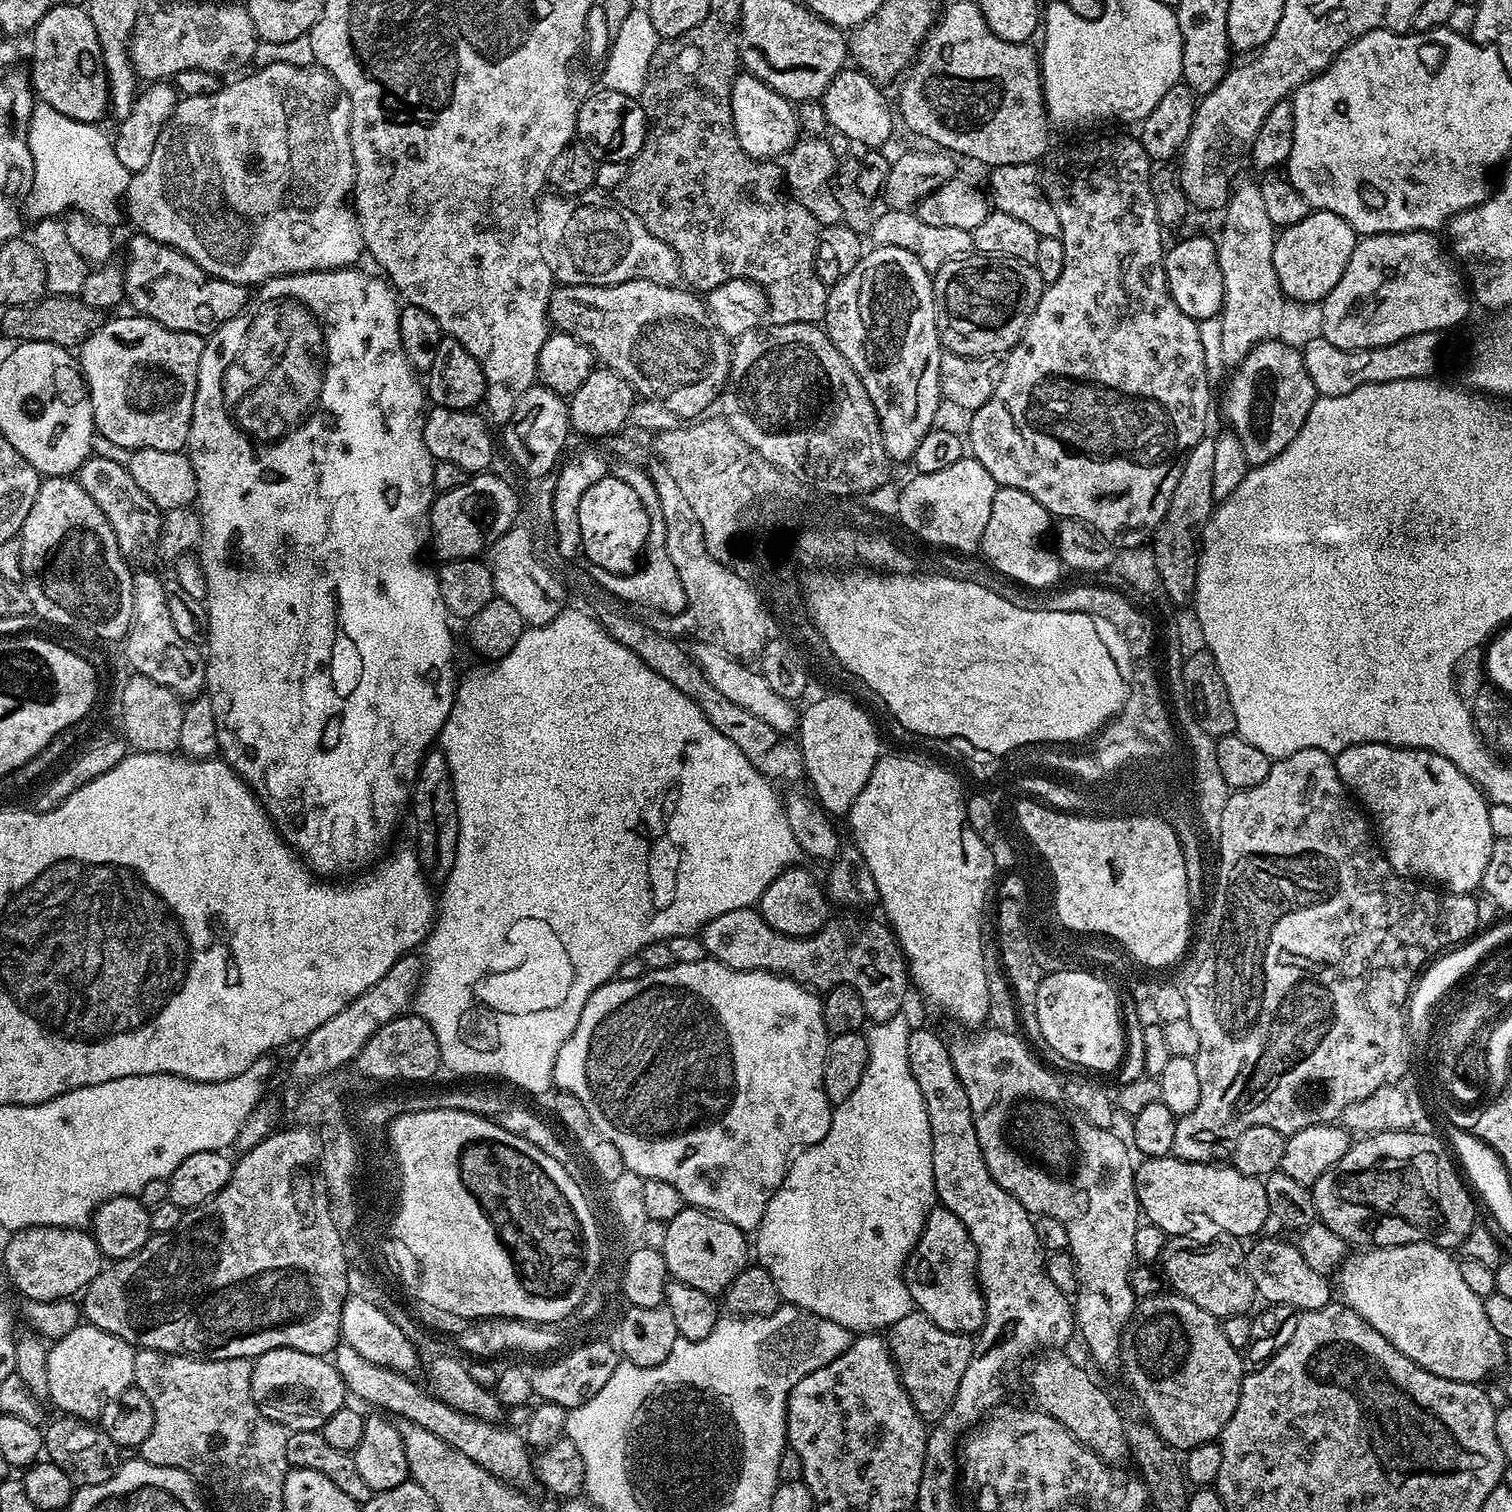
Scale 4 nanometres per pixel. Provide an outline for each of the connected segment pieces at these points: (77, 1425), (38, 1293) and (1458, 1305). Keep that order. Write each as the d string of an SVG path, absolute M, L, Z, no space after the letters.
M57 1415L52 1425L43 1429L44 1452L47 1459L57 1464L72 1479L76 1486L98 1486L110 1482L122 1463L122 1449L95 1423L80 1419L79 1416Z
M22 1228L9 1236L12 1237L4 1248L4 1268L13 1286L22 1295L29 1296L29 1301L75 1297L83 1293L89 1282L102 1271L100 1247L91 1231L80 1228Z
M1410 1243L1400 1247L1371 1249L1360 1255L1358 1258L1349 1257L1339 1269L1341 1297L1348 1307L1354 1309L1368 1325L1374 1326L1400 1353L1406 1354L1427 1372L1467 1384L1487 1381L1487 1376L1495 1368L1503 1366L1506 1341L1494 1331L1494 1326L1490 1326L1483 1299L1467 1288L1460 1263L1452 1258L1453 1253L1449 1249L1436 1247L1432 1243Z

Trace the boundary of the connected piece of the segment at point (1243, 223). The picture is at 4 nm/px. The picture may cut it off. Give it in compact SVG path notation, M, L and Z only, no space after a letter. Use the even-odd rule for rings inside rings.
M1243 180L1233 187L1225 204L1222 234L1216 244L1223 280L1223 306L1219 317L1222 360L1228 368L1239 365L1256 344L1277 337L1286 301L1273 268L1276 227L1266 213L1259 185L1254 180Z

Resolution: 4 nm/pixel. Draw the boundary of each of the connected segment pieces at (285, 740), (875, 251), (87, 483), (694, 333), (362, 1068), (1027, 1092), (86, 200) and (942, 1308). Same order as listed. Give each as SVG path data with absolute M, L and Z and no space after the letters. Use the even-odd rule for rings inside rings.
M349 266L349 267L347 267L347 268L337 268L337 269L335 269L335 270L329 270L329 271L326 271L326 272L293 272L293 273L292 273L292 274L291 274L291 275L288 275L288 276L275 276L275 277L274 277L274 278L273 278L273 279L272 279L272 280L265 280L265 281L264 281L264 283L263 283L263 284L261 284L261 285L259 285L259 287L257 287L257 288L256 288L256 289L255 289L255 292L254 292L254 295L253 295L253 296L252 296L252 297L251 297L251 300L250 300L250 303L249 303L249 304L248 304L248 305L247 305L247 307L245 307L245 309L244 309L244 311L243 311L243 312L239 312L239 313L238 313L238 315L237 315L237 316L235 316L235 317L234 317L234 318L230 318L230 319L229 319L229 320L228 320L228 321L226 321L226 323L224 323L224 324L223 324L223 326L222 326L222 327L221 327L221 328L220 328L220 329L218 329L218 330L217 330L217 332L213 332L213 333L212 333L212 335L211 335L211 336L209 336L209 337L207 337L207 340L206 340L206 343L205 343L205 346L204 346L204 349L203 349L203 350L202 350L202 358L201 358L201 359L200 359L200 369L199 369L199 370L198 370L198 386L197 386L197 387L196 387L196 397L195 397L195 398L194 398L194 414L193 414L193 415L192 415L192 421L191 421L191 422L190 422L190 431L189 431L189 432L188 432L188 443L187 443L187 445L186 445L186 455L187 455L187 457L188 457L188 459L189 459L189 460L191 460L191 462L192 462L192 465L193 465L193 466L194 466L194 474L195 474L195 475L196 475L196 494L197 494L197 497L198 497L198 511L199 511L199 514L200 514L200 525L201 525L201 526L202 526L202 534L201 534L201 535L200 535L200 543L199 543L199 545L198 545L198 555L199 555L199 558L200 558L200 565L201 565L201 566L202 566L202 570L203 570L203 571L204 571L204 577L205 577L205 578L206 578L206 586L207 586L207 587L208 587L208 599L207 599L207 601L206 601L206 607L207 607L207 609L208 609L208 634L207 634L207 637L206 637L206 694L207 694L207 695L208 695L208 697L209 697L209 698L210 698L210 702L211 702L211 703L212 703L212 705L213 705L213 706L214 706L214 722L215 722L215 723L216 723L216 737L217 737L217 738L218 738L218 752L219 752L219 755L220 755L220 756L221 756L221 757L222 757L222 759L223 759L223 761L224 761L224 763L226 763L226 764L228 764L228 765L229 765L229 766L231 766L231 767L232 767L232 768L233 768L233 769L234 769L234 770L235 770L235 771L236 771L236 772L237 772L237 774L239 774L239 776L241 776L241 777L242 777L242 778L243 778L243 779L244 779L244 783L245 783L245 784L247 784L247 785L248 785L248 787L249 787L249 788L251 788L251 790L252 790L252 793L254 793L254 794L255 794L255 796L256 796L256 799L257 799L257 800L259 800L259 802L260 802L260 807L261 807L261 808L263 808L263 809L264 809L264 811L265 811L265 812L267 812L267 813L268 813L268 816L269 816L269 817L270 817L270 818L271 818L271 820L272 820L272 823L273 823L273 824L275 824L275 825L276 825L276 831L277 831L277 832L279 832L279 833L280 833L280 835L281 835L281 837L282 837L282 839L283 839L283 841L284 841L284 843L285 843L285 844L287 844L287 845L289 845L289 846L291 846L291 847L292 847L292 848L293 848L293 849L295 849L295 851L296 851L296 852L297 852L297 853L299 853L299 855L300 855L300 856L301 856L301 857L302 857L302 859L303 859L303 861L304 861L304 863L305 863L305 864L307 864L307 865L308 865L308 867L309 867L309 869L311 869L311 871L312 871L312 872L313 872L313 873L315 873L315 875L316 875L316 876L317 876L317 877L320 877L320 878L332 878L332 877L335 877L335 876L332 876L332 875L334 875L334 874L335 874L335 872L352 872L352 871L354 871L354 870L355 870L355 868L364 868L364 867L366 867L366 868L365 868L365 869L367 869L367 868L368 868L368 867L369 867L369 865L371 865L371 864L372 864L372 863L373 863L373 861L375 861L375 860L376 860L376 859L377 859L377 857L379 857L379 856L380 856L380 855L381 855L381 852L380 852L380 848L384 848L384 847L386 847L386 846L387 846L387 844L388 844L388 839L390 839L390 838L391 838L391 836L392 836L392 831L394 831L394 830L395 830L395 828L396 828L396 823L398 823L398 822L399 822L399 820L400 820L400 815L402 815L402 814L403 814L403 812L404 812L404 815L405 815L405 812L406 812L406 809L407 809L407 808L408 808L408 807L409 807L409 804L410 804L410 785L411 785L411 784L412 784L412 783L413 783L413 782L415 782L415 780L416 780L416 772L417 772L417 770L419 770L419 768L420 768L420 761L421 761L421 759L422 759L422 757L423 757L423 756L424 756L424 755L426 755L426 754L427 754L427 753L428 753L428 751L429 751L429 750L430 750L430 749L431 749L431 748L432 748L432 747L433 747L433 745L435 745L435 744L436 744L436 743L437 743L437 740L438 740L438 737L439 737L439 735L440 735L440 732L441 732L441 731L442 731L442 730L443 730L443 729L444 729L444 723L445 723L445 722L446 722L446 718L447 718L447 717L448 717L448 715L449 715L449 714L450 714L450 710L451 710L451 709L452 709L452 701L453 701L453 700L455 700L455 698L456 698L456 690L457 690L457 687L458 687L458 684L457 684L457 681L456 681L456 680L455 680L455 679L454 679L454 680L453 680L453 681L452 681L452 632L451 632L451 630L450 630L450 629L448 629L448 620L449 620L449 621L450 621L450 613L449 613L449 611L448 611L448 607L446 607L446 606L445 606L445 605L444 605L444 603L443 603L443 602L442 602L442 598L441 598L441 597L440 597L440 582L439 582L439 579L438 579L438 576L437 576L437 573L436 573L436 572L435 572L435 571L432 571L432 572L427 572L427 570L426 570L426 569L424 569L424 568L423 568L423 566L422 566L422 565L420 565L420 551L422 551L422 550L423 550L423 548L426 548L426 545L427 545L427 544L428 544L428 543L429 543L429 540L430 540L430 536L429 536L429 533L428 533L428 532L427 532L427 531L426 531L426 529L427 529L427 528L428 528L428 527L429 527L429 523L428 523L428 513L429 513L429 512L431 512L431 511L432 511L432 501L433 501L433 499L434 499L434 461L433 461L433 459L432 459L432 455L431 455L431 454L430 454L430 450L426 450L426 442L425 442L425 441L424 441L424 418L425 418L425 415L426 415L426 388L425 388L425 385L424 385L424 384L423 384L423 383L422 383L422 380L421 380L421 377L420 377L420 376L419 376L419 375L418 375L418 373L417 373L417 371L416 371L416 369L415 369L415 368L413 368L413 366L412 366L412 364L411 364L411 363L410 363L410 361L408 361L408 355L406 355L406 353L405 353L405 352L404 352L404 347L403 347L403 346L402 346L402 342L401 342L401 341L400 341L400 308L399 308L399 307L398 307L398 303L397 303L397 304L396 304L396 300L397 300L397 297L396 297L396 296L395 296L395 295L394 295L394 289L393 289L393 287L392 287L392 285L391 285L391 283L389 283L389 281L388 281L388 280L387 280L387 279L385 279L385 277L384 277L384 276L383 276L383 275L380 275L380 274L375 274L375 275L376 275L376 276L371 276L371 274L370 274L370 273L368 273L368 272L359 272L359 270L358 270L358 269L359 269L359 267L356 267L356 266ZM232 344L233 344L233 346L234 346L234 347L236 347L236 348L240 348L240 349L238 349L238 350L237 350L237 352L236 352L236 353L232 353Z
M872 246L863 258L828 293L828 309L823 323L832 344L858 374L880 423L882 446L889 461L911 461L918 442L937 423L936 411L942 405L940 390L940 358L942 345L936 329L936 296L932 292L933 277L910 254L898 246Z
M95 454L88 457L78 473L78 482L94 498L98 510L106 514L110 526L114 530L114 538L118 538L120 553L129 562L135 560L157 559L160 547L160 531L164 521L162 510L138 487L138 482L130 478L130 470L118 462L110 462L110 458L102 458Z
M623 280L620 284L560 284L552 289L552 297L548 299L548 314L553 329L578 338L590 349L593 357L603 367L609 368L611 372L623 378L631 386L637 397L660 401L661 404L666 406L666 410L670 410L678 418L684 418L684 416L696 418L701 414L707 413L708 411L706 410L711 404L713 407L717 403L724 385L728 383L728 371L732 365L732 344L729 337L725 336L715 324L710 322L709 317L706 315L705 301L701 297L699 300L695 295L699 296L695 291L689 290L684 286L659 284L649 280ZM608 296L610 296L610 310L604 308L604 298L608 302Z
M403 1014L377 1028L376 1033L364 1043L364 1048L354 1061L355 1071L363 1076L379 1082L385 1080L428 1080L436 1071L441 1071L440 1051L438 1050L438 1038L434 1038L434 1030L430 1030L428 1023L415 1014Z
M991 1026L973 1032L976 1032L973 1036L954 1037L953 1040L950 1040L948 1049L950 1050L950 1058L954 1062L954 1070L966 1090L966 1098L970 1098L970 1110L974 1118L974 1130L978 1134L978 1146L982 1150L982 1158L986 1162L986 1166L990 1170L994 1182L998 1182L998 1186L1002 1186L1002 1190L1006 1190L1011 1196L1016 1196L1018 1202L1022 1202L1022 1206L1028 1213L1033 1217L1049 1216L1058 1222L1062 1222L1062 1226L1066 1226L1066 1234L1070 1238L1068 1251L1076 1259L1076 1273L1080 1279L1080 1287L1074 1293L1076 1332L1078 1336L1084 1339L1084 1344L1088 1347L1089 1354L1102 1367L1113 1367L1115 1369L1120 1358L1120 1336L1124 1333L1124 1327L1131 1320L1138 1303L1138 1298L1132 1293L1132 1287L1130 1286L1130 1274L1138 1264L1136 1255L1134 1254L1134 1234L1139 1230L1142 1223L1140 1203L1136 1197L1136 1168L1134 1167L1134 1160L1132 1164L1133 1153L1125 1141L1124 1145L1115 1136L1115 1131L1094 1126L1088 1121L1087 1116L1084 1115L1079 1107L1073 1106L1071 1108L1068 1105L1068 1100L1064 1097L1064 1092L1060 1089L1059 1082L1047 1072L1049 1069L1037 1059L1033 1049L1016 1032L1003 1032Z
M40 102L32 109L32 117L28 123L28 145L30 146L30 154L34 158L34 182L32 183L32 194L26 201L27 215L32 215L32 218L56 218L69 210L79 210L87 212L93 216L95 220L103 220L105 222L115 221L116 211L121 211L122 201L125 199L128 191L128 181L130 173L126 170L126 166L122 166L122 162L118 162L118 154L116 153L115 143L106 133L96 124L87 124L86 122L78 122L74 118L66 118L66 114L62 114L58 110L54 110L54 106Z
M933 1207L928 1214L928 1223L924 1225L924 1232L912 1247L912 1253L904 1264L904 1283L912 1295L912 1303L926 1318L930 1318L942 1330L962 1332L965 1334L979 1333L984 1327L984 1298L976 1278L976 1247L962 1222L948 1208Z

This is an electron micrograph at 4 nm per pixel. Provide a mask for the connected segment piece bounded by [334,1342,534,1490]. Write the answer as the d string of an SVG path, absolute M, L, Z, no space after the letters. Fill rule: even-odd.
M343 1342L334 1349L334 1363L344 1380L345 1389L351 1395L353 1392L354 1395L361 1396L366 1403L376 1407L373 1409L381 1413L391 1414L400 1420L409 1420L411 1424L422 1426L422 1430L430 1430L430 1434L438 1434L442 1442L451 1444L456 1451L466 1454L470 1462L482 1466L482 1470L494 1474L505 1484L521 1490L531 1489L531 1484L534 1484L534 1456L519 1431L511 1432L508 1428L499 1428L499 1423L479 1420L454 1410L446 1402L436 1399L427 1387L419 1388L405 1373L396 1372L393 1368L383 1368L374 1362L366 1362L366 1358L358 1354L358 1350Z

